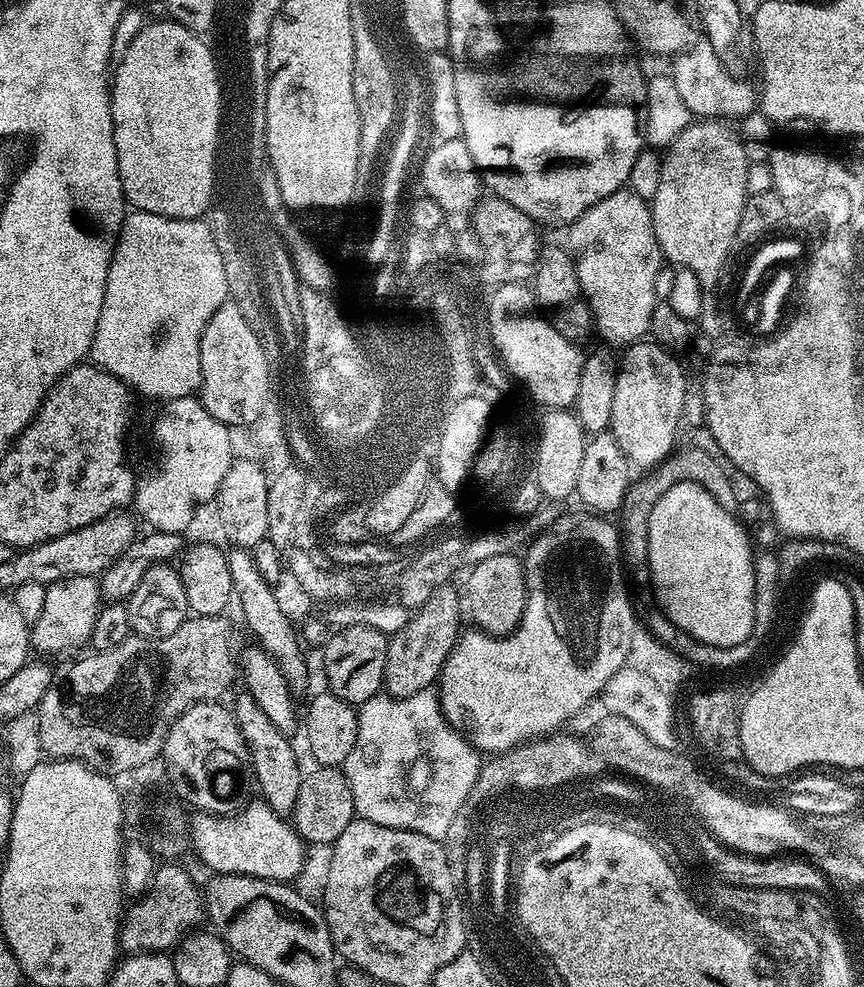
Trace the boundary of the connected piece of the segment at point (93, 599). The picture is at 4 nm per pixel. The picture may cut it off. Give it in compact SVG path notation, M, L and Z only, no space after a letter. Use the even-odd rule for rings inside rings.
M75 576L59 580L46 587L46 602L42 614L38 614L36 623L30 628L30 644L45 657L60 656L63 652L72 652L75 648L87 645L92 638L94 622L102 607L100 581L94 576Z

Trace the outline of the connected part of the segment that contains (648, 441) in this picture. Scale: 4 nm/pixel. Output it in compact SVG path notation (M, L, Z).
M651 339L627 345L623 352L616 370L610 431L633 465L641 464L641 469L651 470L677 447L676 431L682 428L688 380L683 366L672 357L675 355Z

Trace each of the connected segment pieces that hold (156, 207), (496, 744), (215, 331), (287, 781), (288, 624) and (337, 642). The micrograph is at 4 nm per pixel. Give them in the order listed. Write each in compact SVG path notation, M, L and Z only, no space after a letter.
M171 18L145 23L119 53L110 76L114 150L124 199L135 211L199 220L213 207L212 144L216 140L217 95L209 44Z
M580 510L577 516L561 515L552 524L551 528L544 529L535 537L532 545L529 543L528 560L526 556L526 583L528 586L528 597L524 613L520 619L520 625L513 630L509 636L491 636L489 632L479 630L461 631L460 639L456 641L450 658L442 666L438 681L438 695L440 697L440 708L444 711L444 717L450 722L452 728L457 728L471 742L473 748L481 754L499 754L510 752L522 744L527 744L533 738L544 738L549 734L556 734L567 720L572 720L592 699L603 693L606 682L618 674L618 670L628 664L630 654L630 642L638 627L636 616L632 613L632 604L628 601L628 592L624 589L624 576L620 573L622 569L622 537L617 525L612 524L611 519L600 514L589 514Z
M226 302L214 310L206 330L202 330L202 382L198 397L206 410L232 430L249 426L269 407L273 377L258 347L255 327L242 316L236 303Z
M241 694L236 700L234 715L238 722L238 730L250 750L252 759L252 774L254 777L255 787L260 787L259 795L265 804L270 806L280 816L285 818L291 817L294 810L294 802L298 802L298 786L302 779L300 764L296 761L296 752L292 749L293 741L266 718L262 706L252 696Z
M233 547L231 551L227 553L227 557L235 603L240 603L249 630L260 639L257 640L259 647L275 660L293 689L300 690L308 680L308 664L304 661L305 649L298 639L297 625L283 613L284 604L276 597L276 588L262 576L253 553L247 548L238 547Z
M364 625L341 628L335 634L329 635L322 648L324 676L328 679L327 691L353 706L359 706L370 698L381 695L384 687L388 641L387 635Z

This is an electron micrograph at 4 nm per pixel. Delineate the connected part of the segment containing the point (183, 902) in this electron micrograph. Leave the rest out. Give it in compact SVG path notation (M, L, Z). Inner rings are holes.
M164 862L157 867L156 875L152 877L152 884L143 896L135 901L136 905L125 911L120 926L120 946L125 953L135 954L138 952L163 952L175 949L176 945L190 932L195 932L205 923L206 913L204 910L204 893L201 885L192 881L192 876L184 868L179 868L179 863Z

